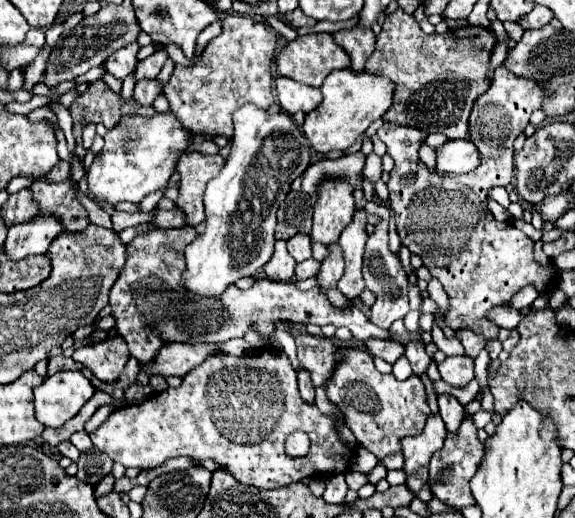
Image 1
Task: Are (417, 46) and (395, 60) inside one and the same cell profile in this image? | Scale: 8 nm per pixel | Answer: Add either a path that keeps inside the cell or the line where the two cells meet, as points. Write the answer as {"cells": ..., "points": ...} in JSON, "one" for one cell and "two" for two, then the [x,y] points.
{"cells":"one","points":[[405,53]]}

